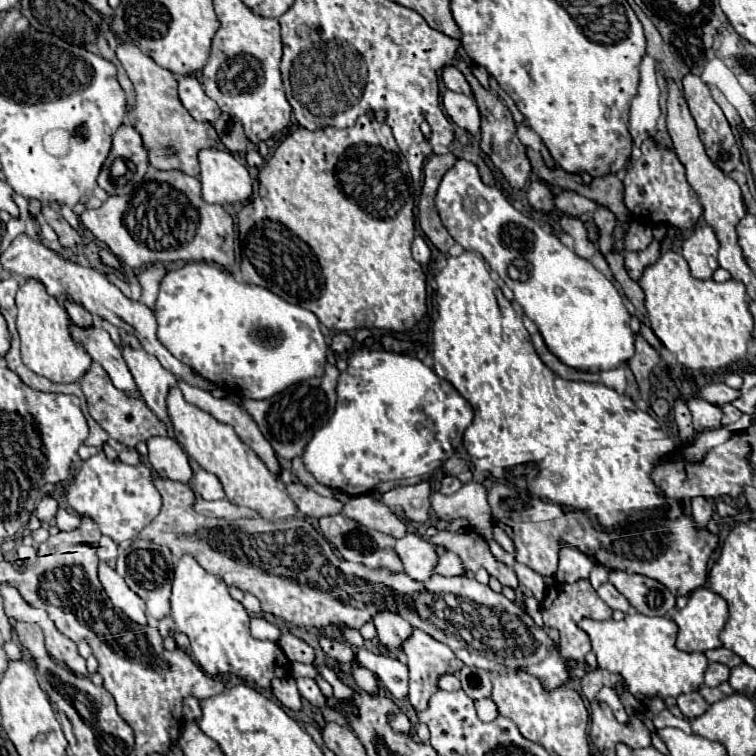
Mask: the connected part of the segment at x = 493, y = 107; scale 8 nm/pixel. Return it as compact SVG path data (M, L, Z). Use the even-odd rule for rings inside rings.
M458 60L458 64L456 64L458 68L460 68L460 72L466 76L466 80L468 80L468 84L470 84L470 88L472 88L472 94L474 94L474 100L476 100L476 104L478 104L478 110L480 110L480 148L482 148L482 152L492 160L492 164L502 172L502 176L510 182L510 186L514 188L514 190L522 190L524 186L526 186L526 182L528 182L528 176L530 176L530 162L528 162L528 158L526 158L526 150L524 150L524 146L522 146L522 142L518 140L518 136L516 136L516 132L514 132L514 120L512 120L512 114L510 114L510 110L508 110L508 106L496 96L496 94L492 94L492 92L488 92L486 88L482 88L480 86L480 82L476 80L476 76L472 74L472 70L470 70L470 64L466 62L466 60Z

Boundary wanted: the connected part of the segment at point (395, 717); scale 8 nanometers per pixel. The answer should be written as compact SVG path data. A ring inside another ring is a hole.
M402 712L388 716L388 724L390 724L390 728L392 728L394 732L398 732L398 734L410 734L410 732L412 732L410 720L408 720L406 714L402 714Z

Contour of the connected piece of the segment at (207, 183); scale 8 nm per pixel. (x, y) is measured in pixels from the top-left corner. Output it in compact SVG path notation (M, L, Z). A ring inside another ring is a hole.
M208 148L198 154L200 182L206 204L244 204L252 196L252 178L246 166L226 150Z

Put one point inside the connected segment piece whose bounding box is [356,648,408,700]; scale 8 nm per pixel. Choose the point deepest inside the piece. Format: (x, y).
(393, 674)

